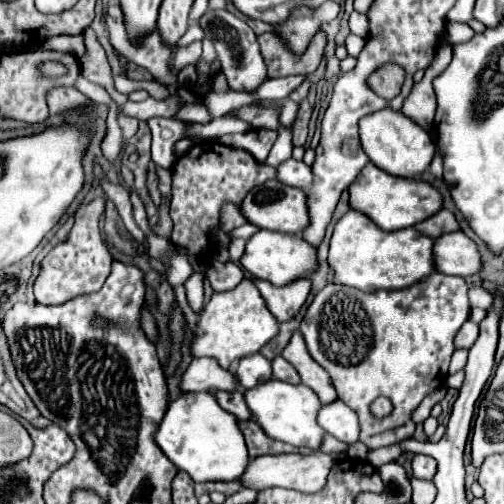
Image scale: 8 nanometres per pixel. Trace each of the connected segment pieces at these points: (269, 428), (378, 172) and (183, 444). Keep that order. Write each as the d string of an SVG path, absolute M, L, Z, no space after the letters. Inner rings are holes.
M271 379L267 383L261 383L253 389L245 391L247 407L251 409L253 417L261 425L261 429L283 443L289 443L293 447L307 447L307 449L319 449L323 443L323 427L317 423L317 413L321 409L319 397L315 397L313 389L307 389L305 385L291 385L283 383L279 379Z
M367 163L363 171L359 173L357 181L349 187L349 203L351 209L357 209L371 217L373 223L377 223L383 231L397 231L415 227L419 221L425 221L427 217L433 217L443 207L443 195L437 187L433 187L429 181L423 179L407 179L407 177L395 177L383 169L379 169L373 163Z
M183 393L171 401L155 441L177 469L187 471L195 483L235 481L249 465L249 453L237 417L227 413L211 393Z

